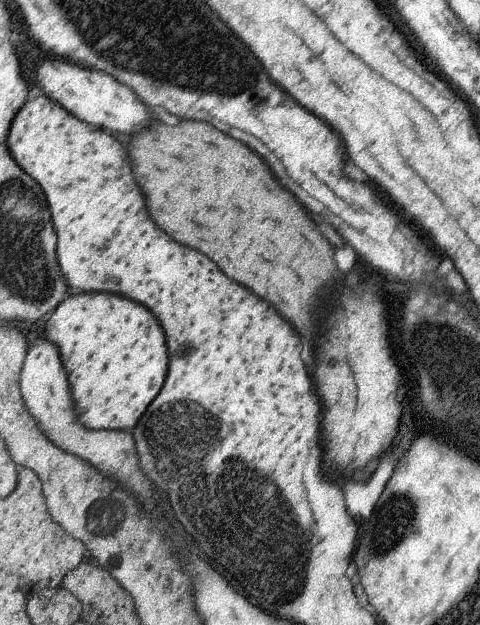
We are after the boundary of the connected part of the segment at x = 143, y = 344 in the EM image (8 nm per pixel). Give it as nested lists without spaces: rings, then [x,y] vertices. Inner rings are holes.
[[[77,294],[55,308],[47,336],[63,348],[77,422],[87,430],[131,430],[163,388],[169,356],[165,334],[141,304],[113,294]]]

